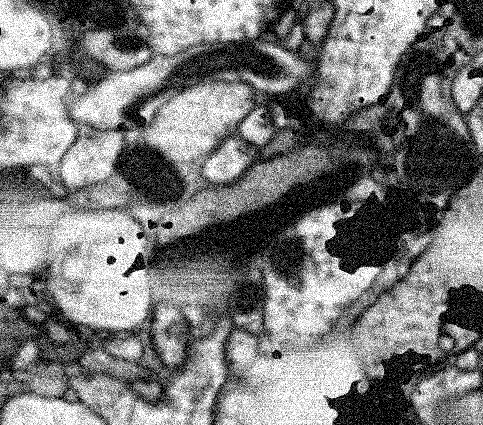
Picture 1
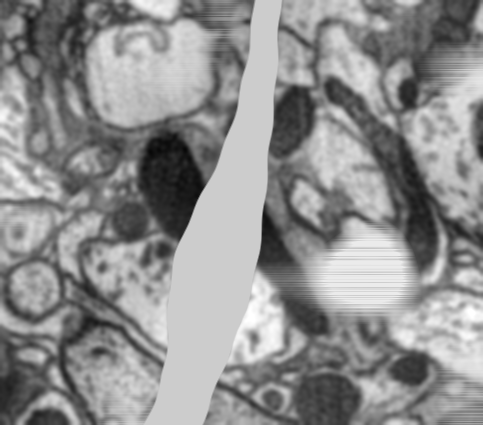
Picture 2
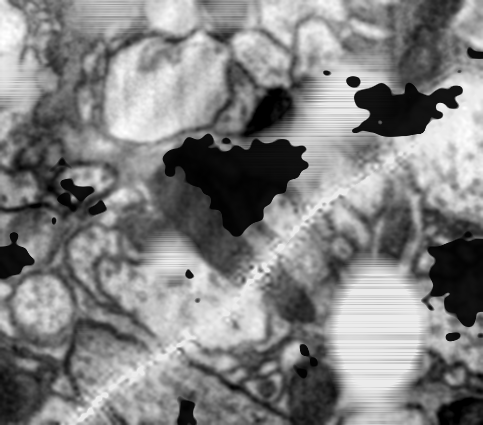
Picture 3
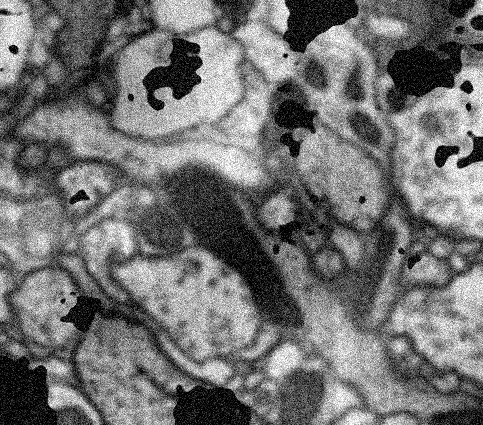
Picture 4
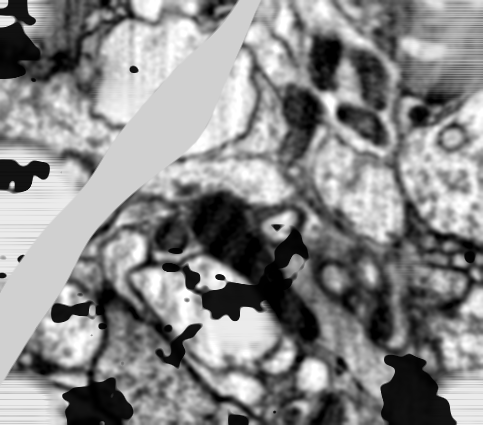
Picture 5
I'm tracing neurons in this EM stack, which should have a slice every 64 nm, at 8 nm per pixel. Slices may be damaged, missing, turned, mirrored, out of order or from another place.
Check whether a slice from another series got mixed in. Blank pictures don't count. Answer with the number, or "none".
none

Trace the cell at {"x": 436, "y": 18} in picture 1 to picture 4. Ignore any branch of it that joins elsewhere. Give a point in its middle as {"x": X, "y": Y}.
{"x": 449, "y": 382}

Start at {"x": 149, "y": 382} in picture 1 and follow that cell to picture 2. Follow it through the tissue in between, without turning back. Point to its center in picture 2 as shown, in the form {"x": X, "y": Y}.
{"x": 39, "y": 143}

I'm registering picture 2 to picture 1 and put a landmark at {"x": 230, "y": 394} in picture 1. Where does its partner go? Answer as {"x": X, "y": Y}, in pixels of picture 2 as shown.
{"x": 47, "y": 217}

